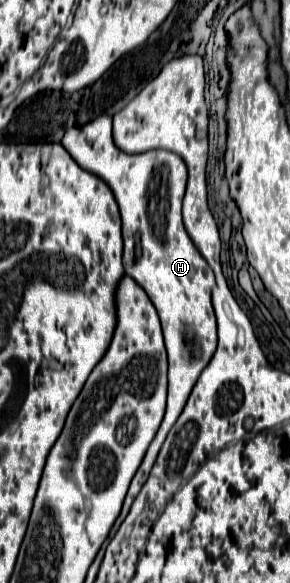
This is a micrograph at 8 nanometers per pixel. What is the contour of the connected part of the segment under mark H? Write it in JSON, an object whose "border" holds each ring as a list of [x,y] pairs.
{"border":[[[108,114],[98,116],[96,120],[88,122],[84,128],[70,128],[64,138],[62,138],[62,146],[68,150],[68,154],[80,164],[80,168],[96,174],[98,178],[102,178],[114,192],[116,202],[120,206],[120,214],[122,214],[122,236],[124,236],[124,270],[130,278],[134,278],[148,294],[148,298],[152,300],[152,304],[158,310],[160,322],[162,322],[162,332],[164,332],[164,342],[166,342],[166,350],[168,350],[168,362],[170,362],[170,370],[168,370],[168,408],[166,408],[166,416],[162,420],[162,426],[156,434],[156,438],[152,440],[144,462],[140,464],[130,490],[126,494],[124,500],[124,508],[122,514],[116,522],[116,526],[112,528],[112,532],[118,528],[118,524],[122,522],[122,518],[128,514],[136,494],[140,492],[142,484],[146,482],[150,468],[158,456],[158,450],[168,434],[168,430],[174,426],[174,422],[178,420],[192,386],[196,384],[200,372],[208,366],[212,354],[216,351],[216,317],[212,310],[212,302],[210,302],[210,288],[214,286],[214,272],[212,268],[206,264],[206,260],[198,254],[196,246],[192,244],[190,236],[184,230],[182,224],[182,198],[184,198],[184,190],[186,190],[186,164],[184,160],[168,150],[150,150],[144,154],[126,154],[122,152],[114,140],[112,140],[112,118]]]}

